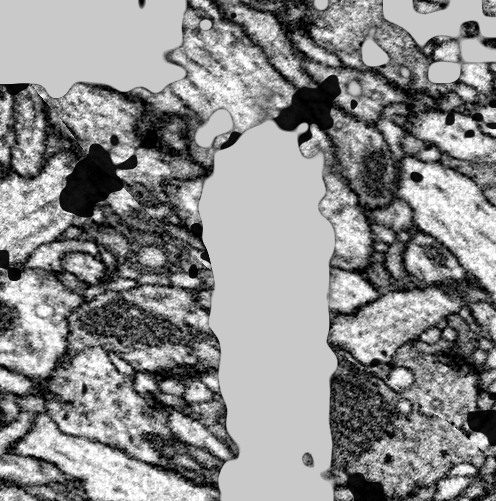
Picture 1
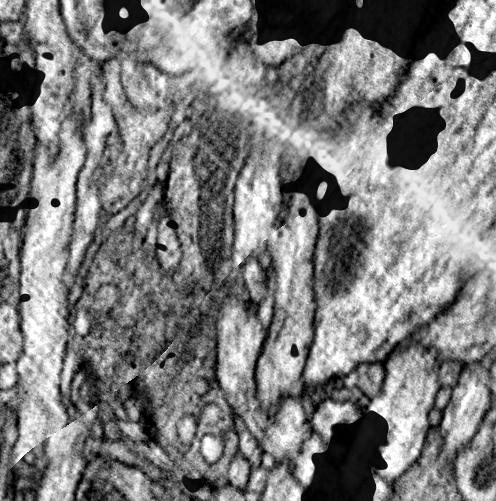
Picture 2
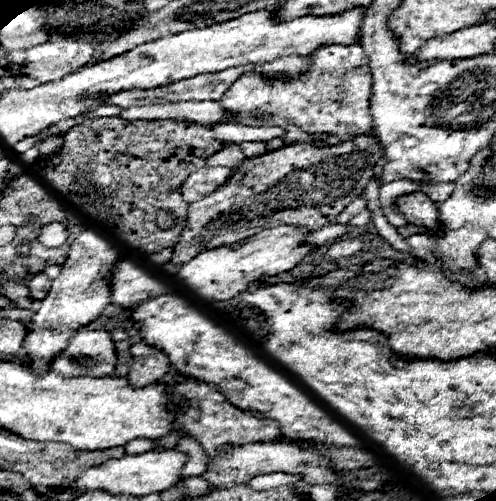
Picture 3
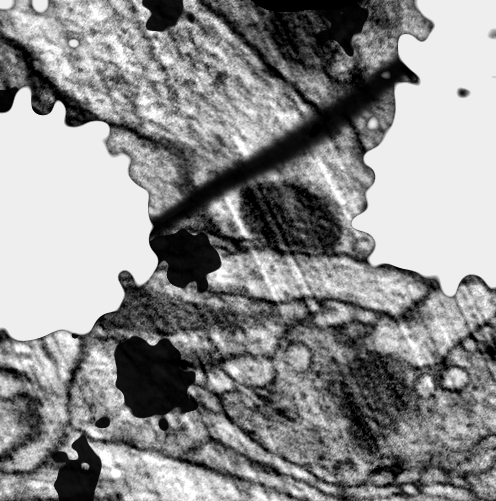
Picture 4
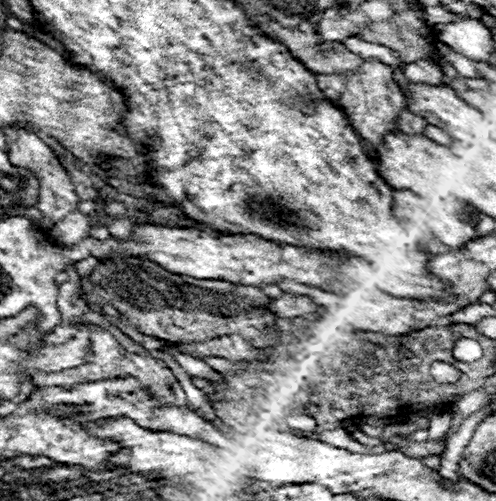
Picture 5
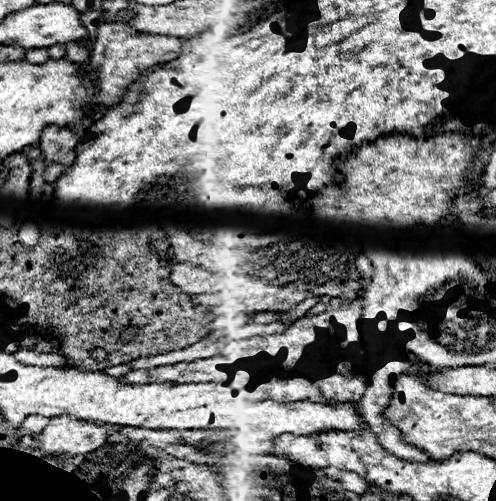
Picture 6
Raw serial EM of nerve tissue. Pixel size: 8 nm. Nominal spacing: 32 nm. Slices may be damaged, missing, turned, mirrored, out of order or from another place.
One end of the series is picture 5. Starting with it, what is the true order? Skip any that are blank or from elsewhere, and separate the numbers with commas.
5, 2, 6, 3, 4, 1

